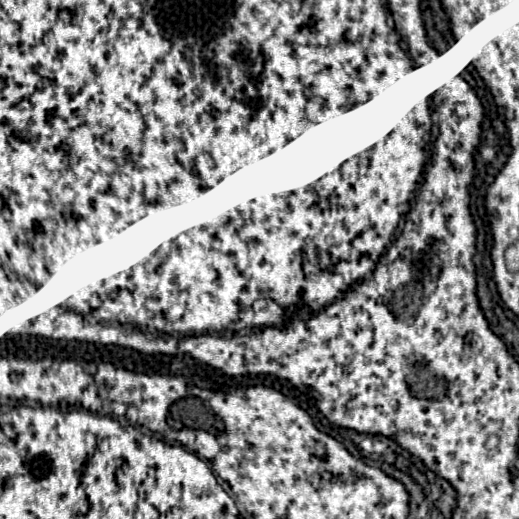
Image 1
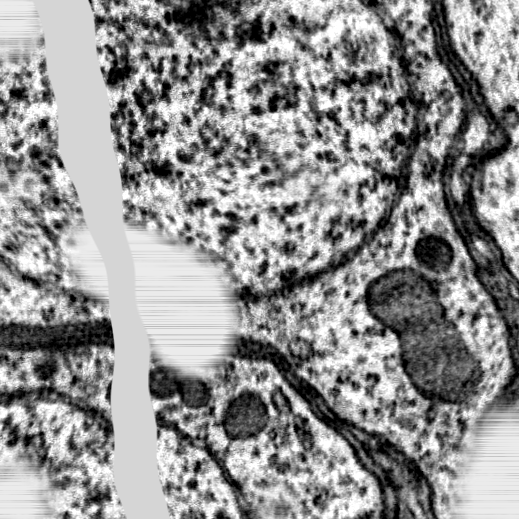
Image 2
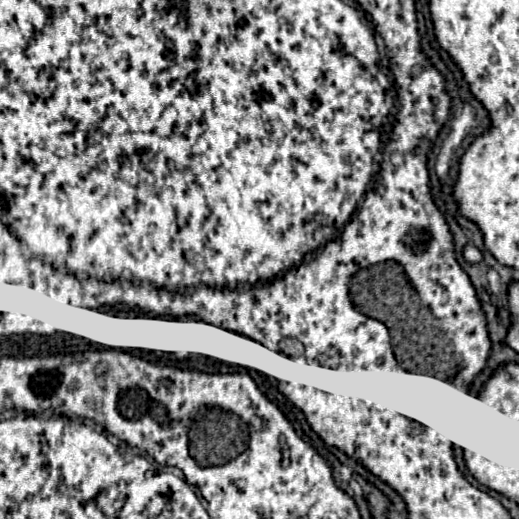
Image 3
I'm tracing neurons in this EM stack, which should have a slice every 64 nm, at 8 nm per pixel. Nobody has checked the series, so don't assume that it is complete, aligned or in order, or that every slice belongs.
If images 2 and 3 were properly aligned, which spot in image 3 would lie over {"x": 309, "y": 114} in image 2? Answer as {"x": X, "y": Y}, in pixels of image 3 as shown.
{"x": 286, "y": 105}

